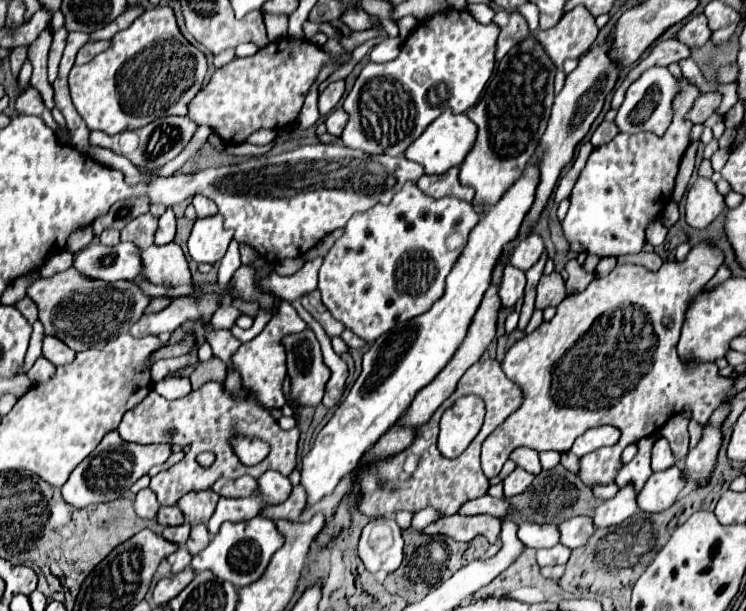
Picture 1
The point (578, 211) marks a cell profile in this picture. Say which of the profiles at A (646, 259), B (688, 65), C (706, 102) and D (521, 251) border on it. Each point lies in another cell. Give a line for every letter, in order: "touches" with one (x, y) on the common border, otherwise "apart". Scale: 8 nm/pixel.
A: touches (629, 254)
B: touches (688, 80)
C: touches (689, 110)
D: apart

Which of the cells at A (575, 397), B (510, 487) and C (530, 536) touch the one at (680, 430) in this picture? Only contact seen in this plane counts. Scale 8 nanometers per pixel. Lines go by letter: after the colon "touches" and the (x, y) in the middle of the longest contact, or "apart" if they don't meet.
A: touches (668, 419)
B: apart
C: apart

